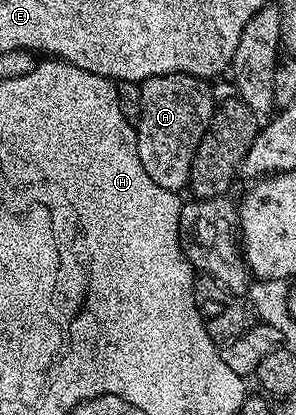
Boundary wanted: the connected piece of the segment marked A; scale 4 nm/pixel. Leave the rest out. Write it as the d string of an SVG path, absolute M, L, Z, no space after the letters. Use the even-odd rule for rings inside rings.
M180 72L154 76L141 84L141 114L137 121L141 166L145 166L145 174L157 186L176 194L187 188L193 154L197 154L197 146L217 107L217 99L207 84L210 83L202 76Z

